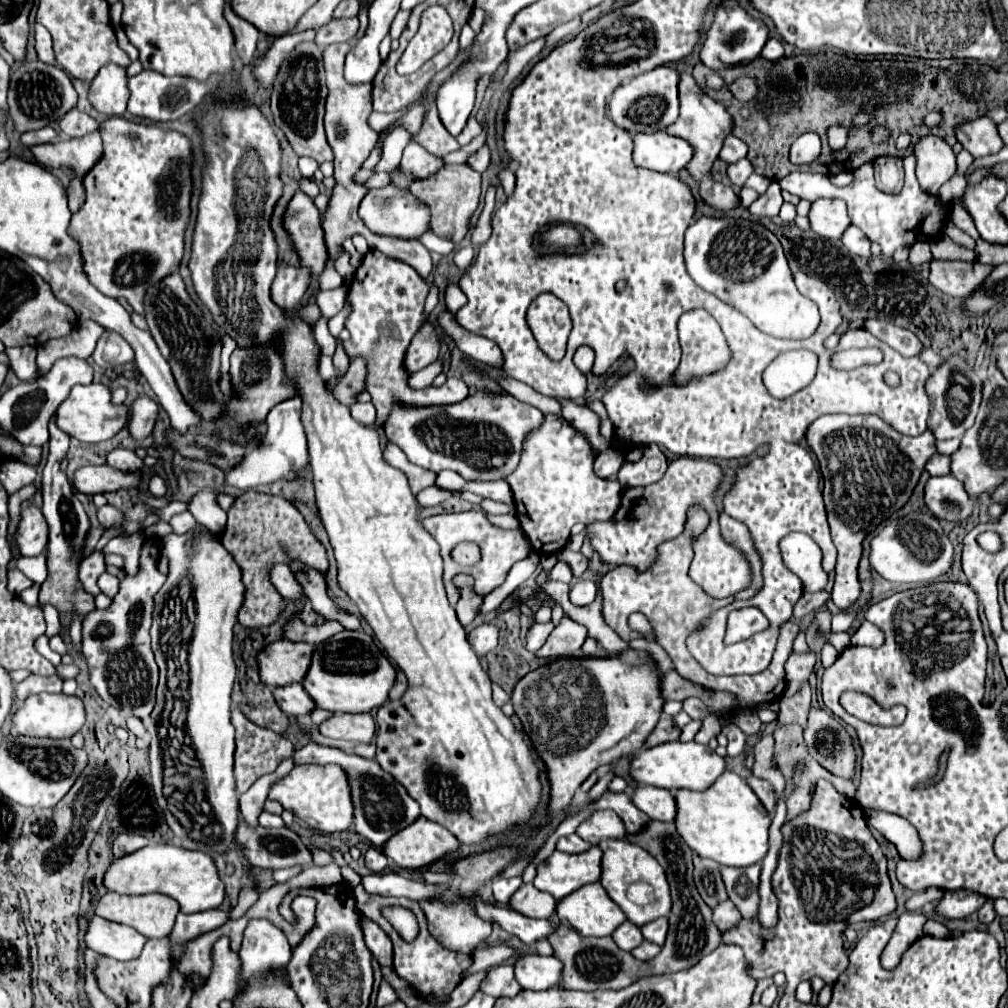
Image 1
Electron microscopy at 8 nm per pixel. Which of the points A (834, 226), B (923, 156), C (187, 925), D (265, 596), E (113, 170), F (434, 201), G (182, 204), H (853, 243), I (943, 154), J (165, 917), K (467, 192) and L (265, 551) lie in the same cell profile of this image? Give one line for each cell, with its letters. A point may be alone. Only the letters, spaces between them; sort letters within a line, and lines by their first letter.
A
B I
C
D L
E G
F K
H
J

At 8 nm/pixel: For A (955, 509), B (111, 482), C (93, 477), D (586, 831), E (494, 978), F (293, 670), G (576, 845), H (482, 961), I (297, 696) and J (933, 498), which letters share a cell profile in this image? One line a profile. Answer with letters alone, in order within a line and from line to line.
A J
B C
D
E
F
G
H
I

